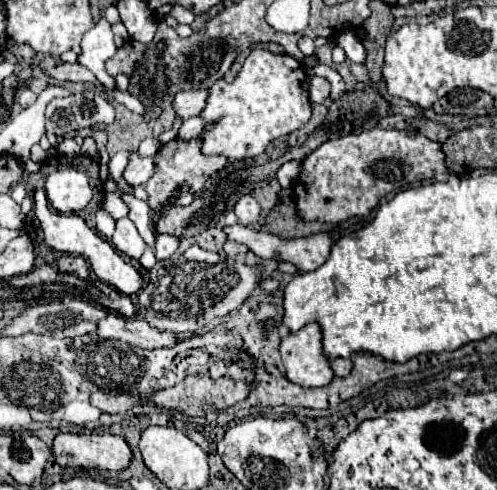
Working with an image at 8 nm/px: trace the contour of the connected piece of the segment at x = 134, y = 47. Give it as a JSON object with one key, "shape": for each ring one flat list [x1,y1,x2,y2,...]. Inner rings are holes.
{"shape":[[132,39,126,41,126,43,116,51,116,55,106,61,106,71,108,71,112,77,116,77,118,71,124,73,124,75,130,75,143,58,144,51,146,51,146,45,136,43,136,41,132,41]]}

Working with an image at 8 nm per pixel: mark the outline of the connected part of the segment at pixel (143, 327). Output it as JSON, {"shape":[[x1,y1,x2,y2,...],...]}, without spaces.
{"shape":[[110,313,108,319,100,321,98,335,102,339,118,339,132,347,140,349,162,349,174,347,180,339,170,331,158,331,146,319,138,317,122,317,118,313]]}

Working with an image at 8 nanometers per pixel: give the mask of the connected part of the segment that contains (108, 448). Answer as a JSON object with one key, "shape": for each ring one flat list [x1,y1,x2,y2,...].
{"shape":[[58,433,52,453,62,467,90,467,122,471,132,459,132,451,124,437,118,435,78,435]]}

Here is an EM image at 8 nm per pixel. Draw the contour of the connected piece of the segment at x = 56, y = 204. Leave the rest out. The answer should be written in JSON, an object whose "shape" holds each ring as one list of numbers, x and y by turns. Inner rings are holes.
{"shape":[[62,167,50,173,46,177,44,189,50,205,58,213,78,213,92,199,88,175,72,167]]}

